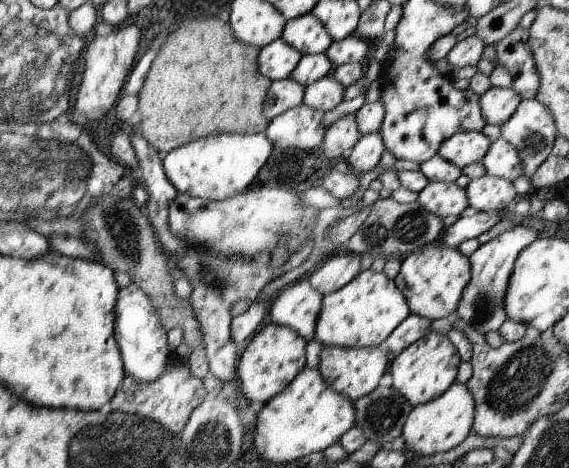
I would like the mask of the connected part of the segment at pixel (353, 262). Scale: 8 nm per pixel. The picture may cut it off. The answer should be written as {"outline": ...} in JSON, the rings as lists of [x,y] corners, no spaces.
{"outline":[[[351,252],[333,253],[331,259],[327,259],[308,277],[311,287],[323,296],[339,291],[361,273],[361,258],[362,256]]]}

